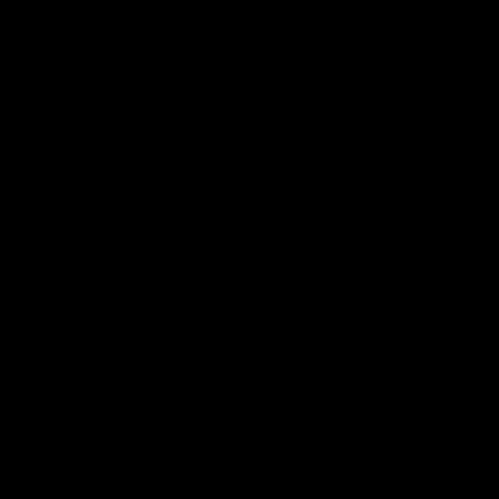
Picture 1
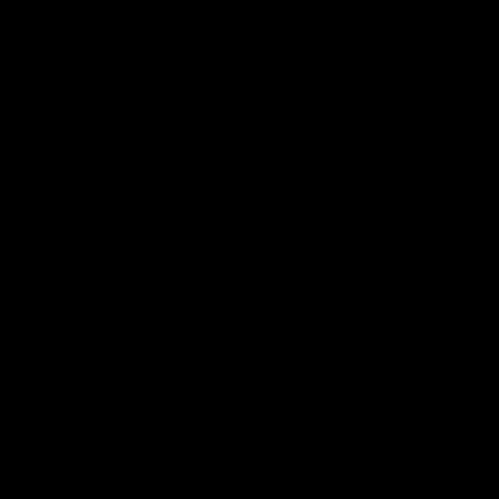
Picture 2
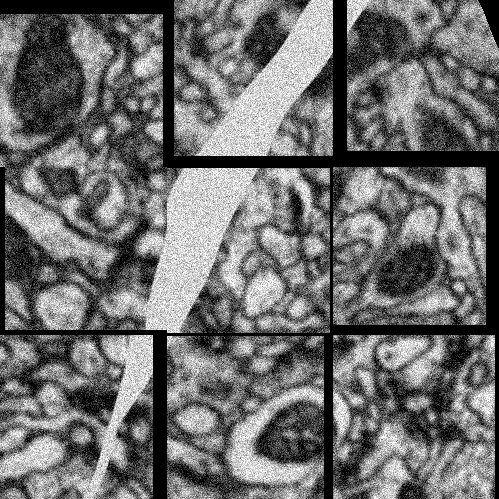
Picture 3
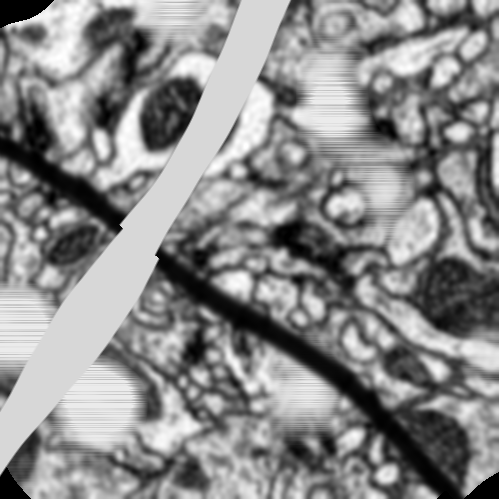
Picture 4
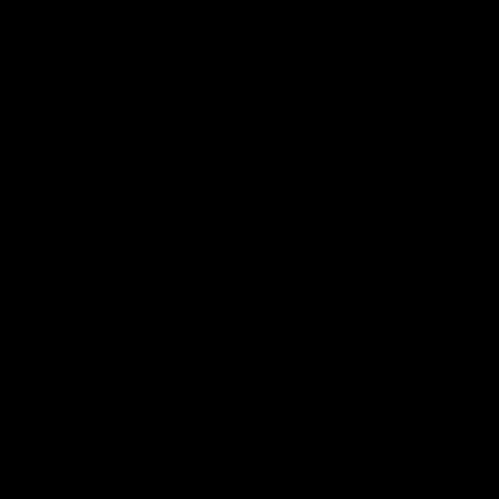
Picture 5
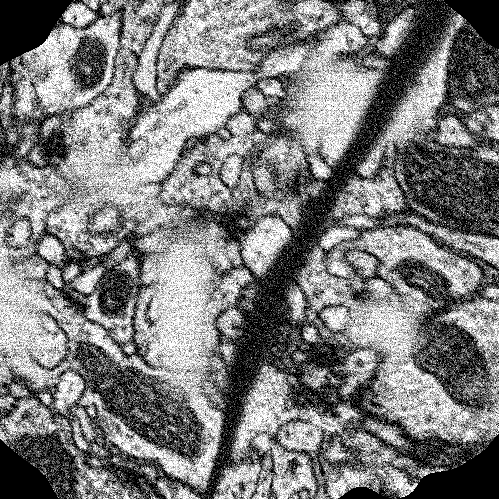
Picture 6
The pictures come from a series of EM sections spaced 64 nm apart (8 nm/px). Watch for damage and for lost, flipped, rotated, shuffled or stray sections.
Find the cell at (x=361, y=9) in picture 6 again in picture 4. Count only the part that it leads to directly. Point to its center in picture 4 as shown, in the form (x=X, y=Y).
(x=407, y=121)

